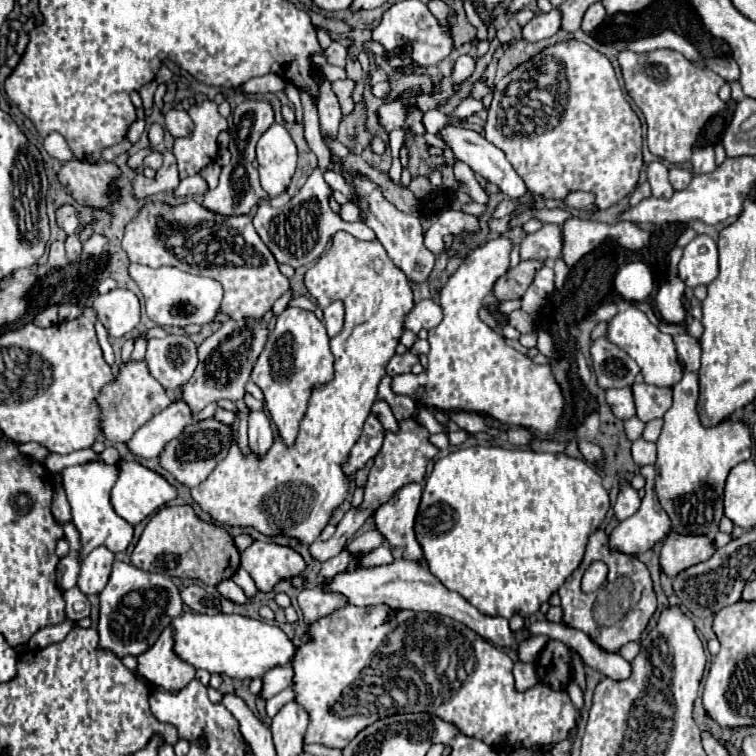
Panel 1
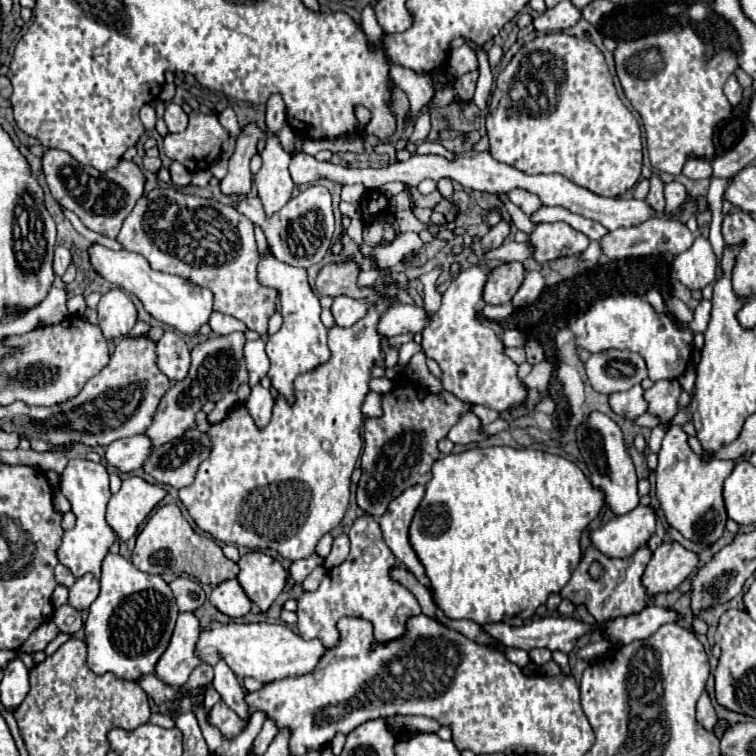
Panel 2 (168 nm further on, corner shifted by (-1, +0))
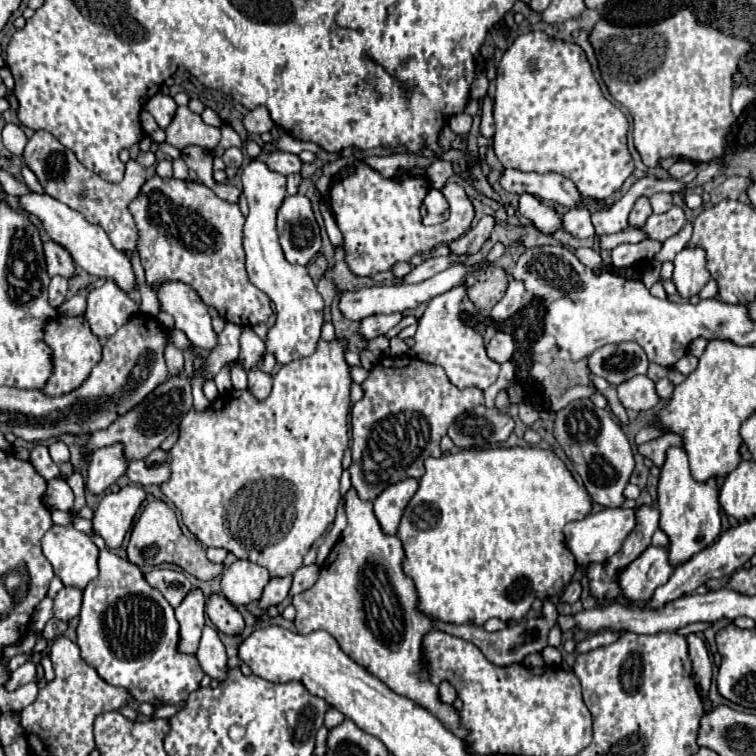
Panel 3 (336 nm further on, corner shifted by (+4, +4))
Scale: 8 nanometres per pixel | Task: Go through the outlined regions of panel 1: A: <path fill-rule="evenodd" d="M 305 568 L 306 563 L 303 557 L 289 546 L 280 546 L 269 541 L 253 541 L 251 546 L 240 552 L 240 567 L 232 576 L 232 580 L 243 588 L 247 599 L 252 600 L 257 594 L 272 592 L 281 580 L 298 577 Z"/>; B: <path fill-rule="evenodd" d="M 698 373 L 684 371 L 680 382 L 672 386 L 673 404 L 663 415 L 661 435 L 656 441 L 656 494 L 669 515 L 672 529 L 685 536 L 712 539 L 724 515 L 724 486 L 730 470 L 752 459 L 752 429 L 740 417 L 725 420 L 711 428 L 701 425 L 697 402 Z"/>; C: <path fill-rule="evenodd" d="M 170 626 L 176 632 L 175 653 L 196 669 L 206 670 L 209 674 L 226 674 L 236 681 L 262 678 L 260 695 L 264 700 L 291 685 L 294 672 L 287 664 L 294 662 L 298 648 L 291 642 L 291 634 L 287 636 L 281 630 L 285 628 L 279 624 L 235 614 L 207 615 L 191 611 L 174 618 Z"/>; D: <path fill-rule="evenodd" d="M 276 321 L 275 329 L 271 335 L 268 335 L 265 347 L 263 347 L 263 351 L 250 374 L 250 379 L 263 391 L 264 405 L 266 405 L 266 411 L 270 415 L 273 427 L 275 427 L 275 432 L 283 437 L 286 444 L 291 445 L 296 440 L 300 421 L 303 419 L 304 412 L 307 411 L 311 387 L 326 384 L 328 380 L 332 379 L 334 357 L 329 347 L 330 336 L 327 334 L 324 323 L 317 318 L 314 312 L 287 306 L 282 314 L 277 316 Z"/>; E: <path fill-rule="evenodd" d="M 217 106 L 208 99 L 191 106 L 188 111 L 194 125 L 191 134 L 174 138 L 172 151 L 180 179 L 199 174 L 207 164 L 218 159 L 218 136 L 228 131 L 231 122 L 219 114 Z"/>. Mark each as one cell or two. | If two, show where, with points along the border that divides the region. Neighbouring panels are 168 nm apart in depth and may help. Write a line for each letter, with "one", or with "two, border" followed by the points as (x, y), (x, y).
A: two, border (239, 567), (248, 574), (254, 583), (257, 593)
B: one
C: two, border (286, 666), (275, 666), (261, 677)
D: one
E: one

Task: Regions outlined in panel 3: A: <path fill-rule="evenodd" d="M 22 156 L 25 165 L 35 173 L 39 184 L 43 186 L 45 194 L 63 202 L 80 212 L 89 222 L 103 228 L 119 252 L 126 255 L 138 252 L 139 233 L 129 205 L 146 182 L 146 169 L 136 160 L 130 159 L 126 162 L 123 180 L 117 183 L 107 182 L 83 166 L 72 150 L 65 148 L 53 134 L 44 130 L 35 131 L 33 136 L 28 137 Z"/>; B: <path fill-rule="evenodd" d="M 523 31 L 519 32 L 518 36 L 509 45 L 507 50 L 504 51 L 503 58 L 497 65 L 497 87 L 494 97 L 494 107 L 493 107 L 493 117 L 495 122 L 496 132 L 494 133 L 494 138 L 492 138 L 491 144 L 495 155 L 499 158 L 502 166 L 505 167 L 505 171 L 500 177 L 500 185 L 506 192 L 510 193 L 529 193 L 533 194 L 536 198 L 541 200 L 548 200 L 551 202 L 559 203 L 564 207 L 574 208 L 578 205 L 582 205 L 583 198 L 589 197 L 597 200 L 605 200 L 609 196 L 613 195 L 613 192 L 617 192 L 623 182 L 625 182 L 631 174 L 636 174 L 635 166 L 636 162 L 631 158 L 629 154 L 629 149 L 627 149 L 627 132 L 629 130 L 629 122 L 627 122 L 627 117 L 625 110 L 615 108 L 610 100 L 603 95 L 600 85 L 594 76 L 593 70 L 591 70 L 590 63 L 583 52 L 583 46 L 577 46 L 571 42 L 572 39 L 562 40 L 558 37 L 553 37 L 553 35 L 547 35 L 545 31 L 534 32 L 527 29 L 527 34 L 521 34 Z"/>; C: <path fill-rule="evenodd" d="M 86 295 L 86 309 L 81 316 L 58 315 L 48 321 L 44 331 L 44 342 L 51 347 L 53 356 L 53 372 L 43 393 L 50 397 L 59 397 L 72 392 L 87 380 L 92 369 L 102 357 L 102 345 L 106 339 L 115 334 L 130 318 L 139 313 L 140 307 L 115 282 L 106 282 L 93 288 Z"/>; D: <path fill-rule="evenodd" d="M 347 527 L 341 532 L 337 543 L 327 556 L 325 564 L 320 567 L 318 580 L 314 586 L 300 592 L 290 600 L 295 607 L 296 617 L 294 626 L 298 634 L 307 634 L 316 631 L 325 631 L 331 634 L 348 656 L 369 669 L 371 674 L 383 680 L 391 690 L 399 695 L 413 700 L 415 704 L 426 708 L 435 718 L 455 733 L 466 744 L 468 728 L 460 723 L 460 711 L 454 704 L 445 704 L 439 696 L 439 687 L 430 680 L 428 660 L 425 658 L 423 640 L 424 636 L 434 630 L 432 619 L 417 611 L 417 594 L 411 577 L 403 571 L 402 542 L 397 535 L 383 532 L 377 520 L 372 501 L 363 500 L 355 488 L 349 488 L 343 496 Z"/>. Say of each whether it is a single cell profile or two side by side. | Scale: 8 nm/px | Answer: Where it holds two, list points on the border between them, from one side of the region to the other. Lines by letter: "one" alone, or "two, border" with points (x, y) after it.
A: one
B: two, border (505, 169), (519, 169), (536, 173), (555, 171), (564, 175), (583, 197)
C: two, border (84, 315), (90, 329), (102, 340)
D: one

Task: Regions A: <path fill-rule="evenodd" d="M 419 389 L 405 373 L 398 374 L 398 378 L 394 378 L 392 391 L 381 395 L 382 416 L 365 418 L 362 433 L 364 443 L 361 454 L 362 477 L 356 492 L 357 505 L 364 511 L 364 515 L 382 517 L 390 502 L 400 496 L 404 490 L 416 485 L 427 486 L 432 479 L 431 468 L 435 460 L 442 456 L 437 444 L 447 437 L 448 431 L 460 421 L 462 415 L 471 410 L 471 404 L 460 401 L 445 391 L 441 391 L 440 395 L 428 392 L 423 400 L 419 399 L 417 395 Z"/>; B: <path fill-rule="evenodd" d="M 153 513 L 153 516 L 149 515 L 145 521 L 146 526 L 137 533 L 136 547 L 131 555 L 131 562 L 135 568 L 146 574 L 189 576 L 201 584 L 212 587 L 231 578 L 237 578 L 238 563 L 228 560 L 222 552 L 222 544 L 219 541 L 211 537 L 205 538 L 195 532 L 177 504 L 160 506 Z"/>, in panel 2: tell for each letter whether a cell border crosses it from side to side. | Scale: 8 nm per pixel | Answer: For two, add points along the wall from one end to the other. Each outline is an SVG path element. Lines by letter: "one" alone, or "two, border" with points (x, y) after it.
A: one
B: one

